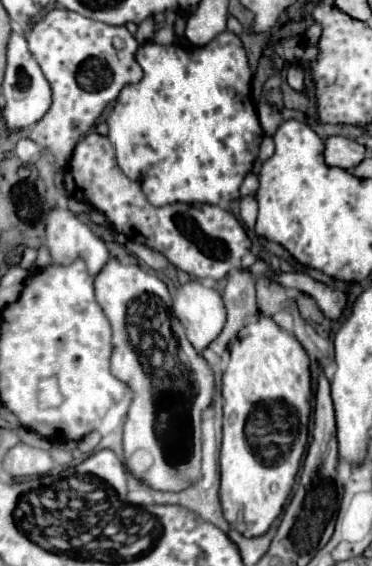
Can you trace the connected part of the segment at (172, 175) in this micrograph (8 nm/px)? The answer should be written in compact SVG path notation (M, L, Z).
M223 31L213 41L209 41L207 45L197 47L197 49L189 49L189 51L181 45L159 45L155 41L147 41L137 49L135 59L143 69L143 77L141 77L139 83L131 83L131 85L125 85L121 89L115 107L107 117L107 125L109 125L109 135L107 137L109 137L109 141L113 143L113 147L117 151L117 163L121 167L121 171L131 181L139 181L139 177L141 177L141 189L143 189L145 197L149 199L149 203L153 203L157 207L167 205L167 203L177 203L177 201L179 203L211 203L211 205L217 205L217 203L229 203L233 199L237 199L239 197L239 185L241 185L243 177L251 171L253 161L257 157L257 151L259 151L259 143L263 139L263 129L261 129L255 105L251 101L253 73L249 69L249 59L247 59L247 53L245 53L245 47L243 47L241 39L235 33Z

